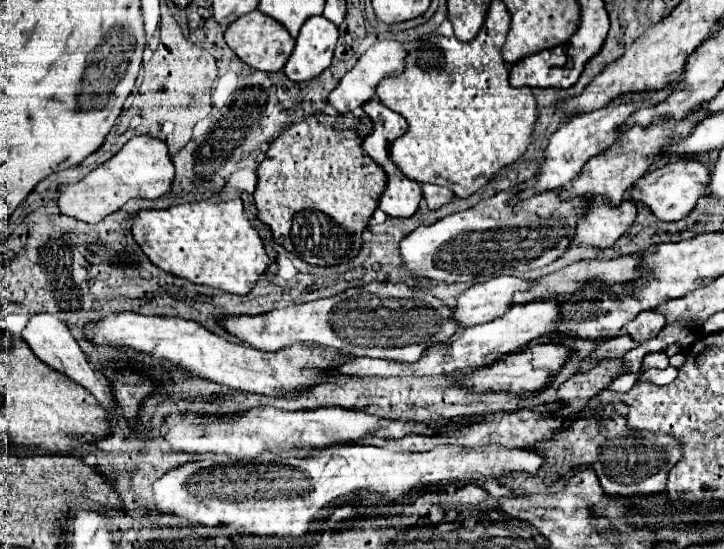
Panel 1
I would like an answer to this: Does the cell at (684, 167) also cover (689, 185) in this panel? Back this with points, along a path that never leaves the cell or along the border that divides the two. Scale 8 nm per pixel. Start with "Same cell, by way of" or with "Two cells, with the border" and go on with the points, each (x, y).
Same cell, by way of (683, 176)

